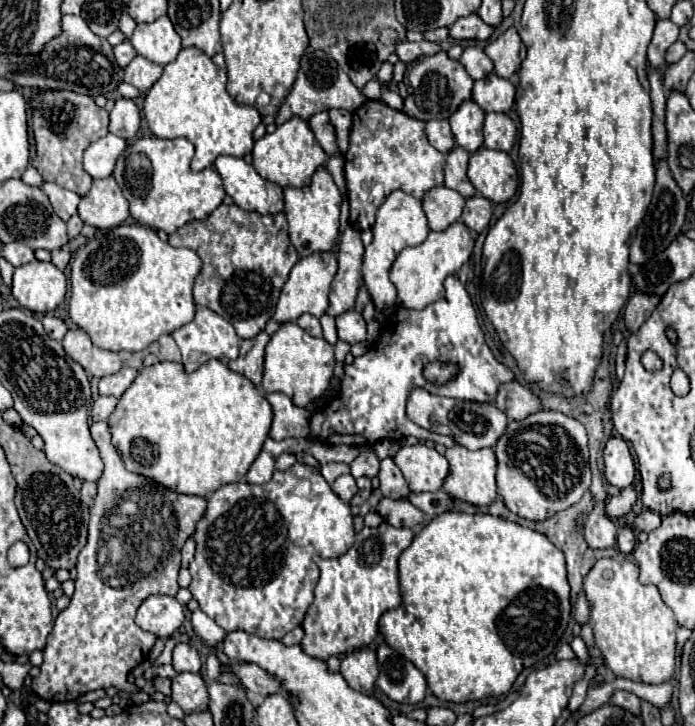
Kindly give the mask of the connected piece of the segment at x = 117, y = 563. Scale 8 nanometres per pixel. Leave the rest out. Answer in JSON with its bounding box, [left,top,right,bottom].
[32,422,208,702]

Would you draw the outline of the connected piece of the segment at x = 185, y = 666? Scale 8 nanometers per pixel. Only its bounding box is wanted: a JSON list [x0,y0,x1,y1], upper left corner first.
[172,642,202,672]

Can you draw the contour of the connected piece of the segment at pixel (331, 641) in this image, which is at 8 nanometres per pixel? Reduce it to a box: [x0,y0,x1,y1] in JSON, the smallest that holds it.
[302,522,414,660]

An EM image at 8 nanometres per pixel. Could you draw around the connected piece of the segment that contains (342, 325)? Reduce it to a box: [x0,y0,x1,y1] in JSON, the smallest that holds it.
[336,310,366,344]

